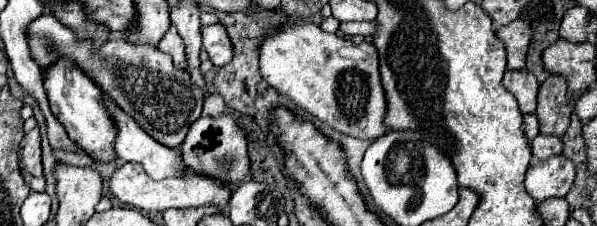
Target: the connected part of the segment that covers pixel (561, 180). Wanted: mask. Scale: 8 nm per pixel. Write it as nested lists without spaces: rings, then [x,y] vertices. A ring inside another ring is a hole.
[[[555,155],[545,163],[535,163],[525,175],[525,191],[537,201],[543,203],[551,197],[565,197],[573,185],[575,167],[563,157]]]

